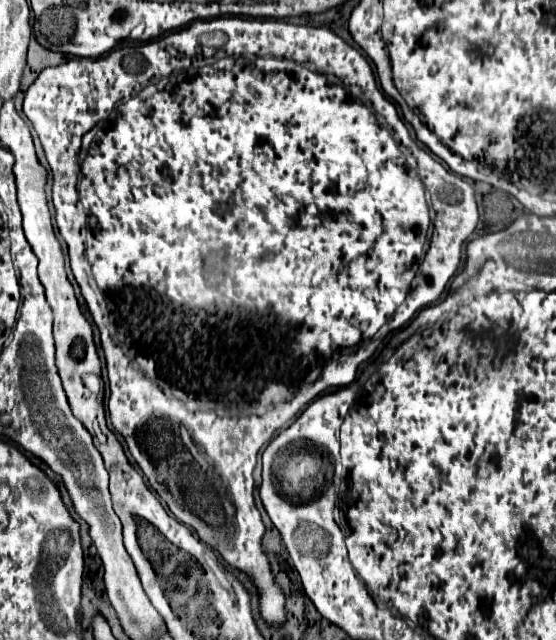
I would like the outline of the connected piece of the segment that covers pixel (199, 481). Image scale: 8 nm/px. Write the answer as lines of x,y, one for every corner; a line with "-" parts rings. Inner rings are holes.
237,16
213,18
213,20
199,20
199,22
193,22
191,26
183,28
183,30
179,30
179,32
175,30
175,32
167,34
167,36
161,38
161,40
153,40
153,42
147,42
147,44
129,42
129,44
125,44
125,46
121,46
121,48
111,50
107,56
93,58
93,60
92,58
71,58
67,60
67,62
59,64
59,66
45,68
45,70
37,76
37,80
29,86
29,90
27,90
25,100
23,100
23,112
25,112
25,116
27,116
27,118
33,122
33,126
35,126
35,132
37,132
37,136
39,136
39,140
41,140
41,146
43,146
43,150
45,150
45,156
47,156
47,162
49,162
49,168
51,168
51,174
53,174
51,192
53,192
53,206
55,206
55,222
57,222
59,234
61,234
63,240
67,242
71,272
73,272
73,276
75,276
75,280
77,280
77,284
79,284
79,288
81,288
81,294
83,294
83,298
85,298
85,304
87,304
87,308
91,310
93,320
95,320
95,324
97,324
97,328
99,328
99,332
101,332
101,346
103,346
105,360
107,360
109,388
111,388
111,396
109,396
109,418
111,418
111,424
113,424
115,432
123,436
123,440
125,440
125,444
127,444
131,456
133,456
135,462
137,462
137,466
139,466
141,472
147,476
151,488
165,500
165,504
167,504
169,510
175,514
175,518
177,518
179,522
183,522
185,526
193,528
193,532
195,532
205,544
209,544
211,548
215,548
215,550
223,556
223,560
225,560
227,564
231,564
233,568
239,568
239,570
247,572
247,574
253,578
253,582
257,584
257,588
259,588
259,594
261,594
261,614
263,614
263,618
265,618
269,624
283,624
283,622
285,622
285,610
283,610
283,606
285,606
285,596
283,596
281,588
275,584
275,580
273,580
273,576
271,576
271,570
269,570
269,560
267,560
267,556
265,556
263,550
261,550
261,538
263,538
263,534
265,534
265,526
263,526
263,522
261,522
259,510
255,508
255,482
253,478
255,462
257,462
257,452
261,450
263,444
267,444
267,442
273,438
273,434
275,434
277,430
281,430
285,424
289,424
289,422
299,414
299,410
303,410
317,394
321,394
323,388
327,390
327,388
331,388
331,386
349,386
349,384
355,380
355,376
357,376
357,368
375,354
389,332
403,328
407,322
413,320
413,316
415,316
421,308
425,308
425,306
429,306
431,302
437,302
437,300
441,298
445,286
449,284
449,280
457,274
457,270
459,270
459,266
461,266
463,244
469,240
469,236
473,234
473,230
475,230
475,226
477,226
477,222
479,222
479,210
477,210
473,186
467,184
467,182
465,182
463,178
459,178
457,174
447,172
445,166
443,166
439,160
435,160
431,154
427,154
427,152
421,150
419,146
417,146
417,166
419,166
419,174
409,166
409,160
407,160
405,152
399,148
399,142
405,144
409,150
415,150
415,148
413,148
415,144
411,142
411,136
409,136
405,124
399,120
395,106
393,106
393,104
385,98
385,94
377,88
375,75
371,66
369,66
369,62
367,62
365,56
361,56
351,44
347,44
343,38
339,38
337,34
333,34
331,30
327,30
327,28
323,28
323,26
319,26
319,28
313,28
313,26
295,26
295,24
277,22
277,20
249,20
249,18
237,18
-
215,30
225,32
227,38
229,38
227,44
221,48
227,56
217,58
217,62
205,64
205,66
203,66
203,64
191,64
191,62
197,58
197,54
203,52
203,46
199,44
197,38
199,38
201,34
205,34
205,32
215,32
-
99,120
103,120
103,122
109,120
109,134
107,134
107,136
99,136
99,140
93,141
91,144
92,147
88,153
89,155
87,155
85,160
80,164
81,180
78,184
77,194
77,192
75,192
75,182
77,182
77,178
79,178
77,152
79,152
79,146
81,146
81,138
83,138
83,134
89,132
-
423,184
425,184
425,188
431,192
431,200
433,200
433,210
435,210
435,220
433,220
433,224
435,224
435,236
433,236
433,242
429,244
429,250
427,250
427,254
425,254
425,258
423,258
423,262
421,262
421,266
419,266
419,260
421,260
421,256
423,256
423,246
425,246
425,242
427,242
427,230
429,230
429,226
431,226
429,204
427,204
427,200
425,200
425,188
423,188
-
87,260
89,260
89,264
91,264
93,278
95,278
97,286
99,286
103,292
97,290
97,286
89,284
89,278
87,278
-
123,344
125,344
127,352
133,352
133,362
131,362
131,356
129,356
129,354
123,354
-
153,418
177,420
177,422
183,424
187,430
169,430
169,422
153,422
-
199,448
201,448
201,454
205,454
205,458
199,460
199,464
197,464
197,450
199,450
-
221,480
227,484
227,502
225,502
225,504
221,504

